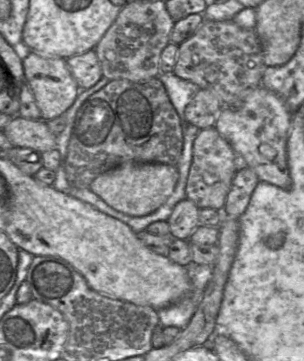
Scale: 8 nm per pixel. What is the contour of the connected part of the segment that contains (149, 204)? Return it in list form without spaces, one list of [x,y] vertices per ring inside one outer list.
[[[128,161],[97,176],[89,188],[113,209],[140,217],[157,210],[172,194],[179,178],[176,166]]]

